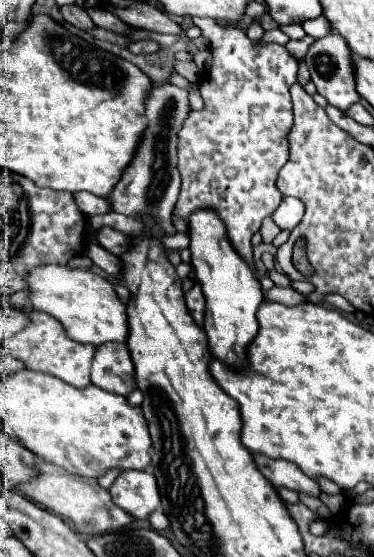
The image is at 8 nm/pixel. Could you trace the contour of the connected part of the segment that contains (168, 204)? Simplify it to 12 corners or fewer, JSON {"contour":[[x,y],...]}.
{"contour":[[152,86],[148,126],[106,200],[174,234],[188,90]]}

